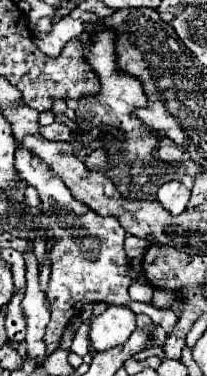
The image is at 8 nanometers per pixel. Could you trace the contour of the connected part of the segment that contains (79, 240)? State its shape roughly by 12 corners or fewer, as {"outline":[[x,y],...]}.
{"outline":[[26,148],[16,170],[52,244],[52,354],[88,302],[128,306],[170,333],[177,315],[130,300],[124,228],[74,200]]}

